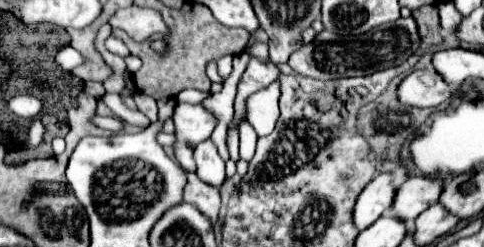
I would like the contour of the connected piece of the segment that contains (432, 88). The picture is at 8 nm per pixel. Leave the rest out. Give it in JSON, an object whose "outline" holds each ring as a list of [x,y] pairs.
{"outline":[[[434,68],[410,72],[398,86],[398,100],[410,108],[432,108],[452,96],[448,86]]]}

